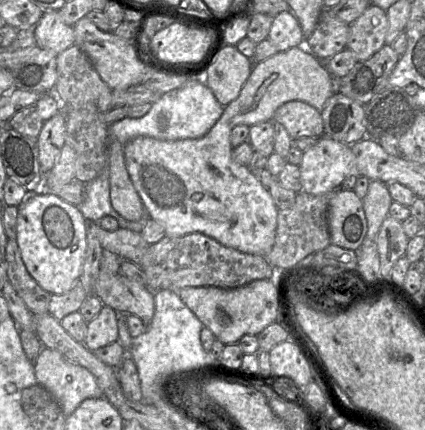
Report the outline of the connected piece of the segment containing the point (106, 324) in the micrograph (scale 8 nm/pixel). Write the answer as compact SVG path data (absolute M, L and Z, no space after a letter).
M108 306L102 307L99 314L87 323L84 345L91 351L118 340L119 313Z

